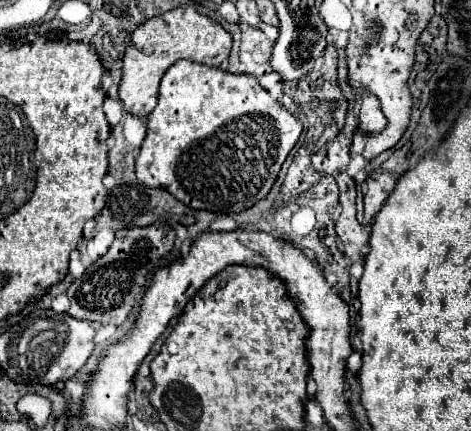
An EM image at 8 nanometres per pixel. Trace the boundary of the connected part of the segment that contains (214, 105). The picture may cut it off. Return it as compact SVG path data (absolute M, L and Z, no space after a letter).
M196 61L174 63L160 81L156 109L148 115L148 133L136 157L136 177L146 187L160 187L192 209L242 213L268 195L290 149L302 133L302 121L276 101L252 75L234 75Z

